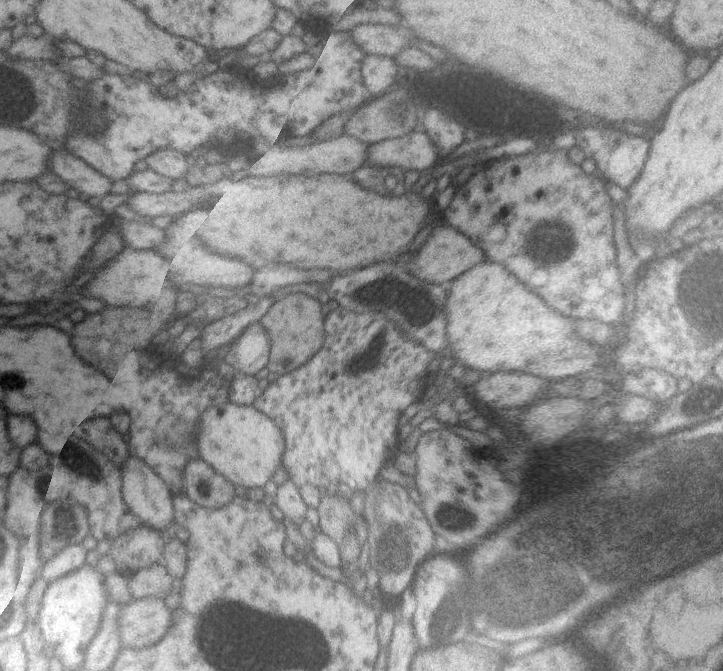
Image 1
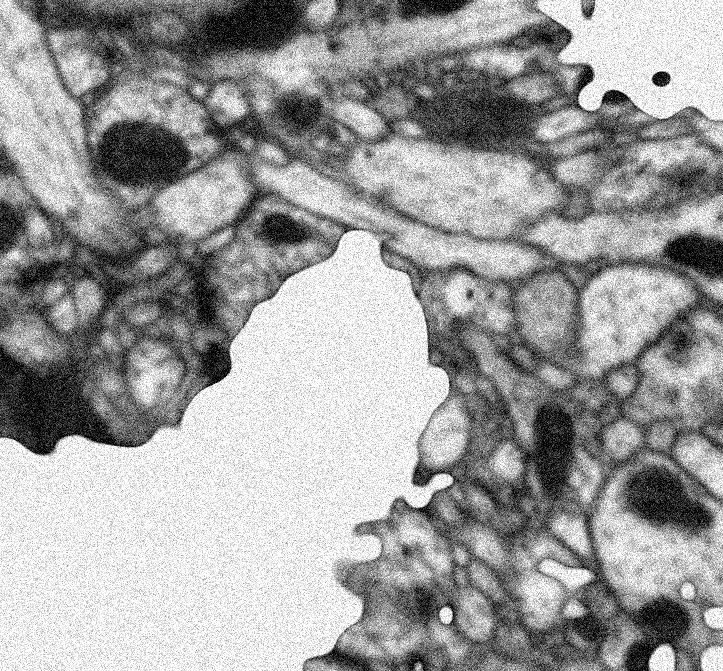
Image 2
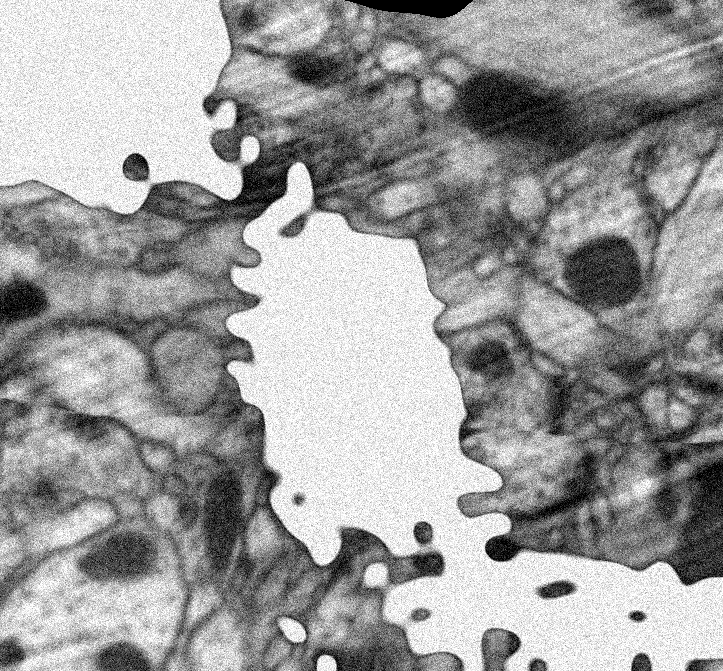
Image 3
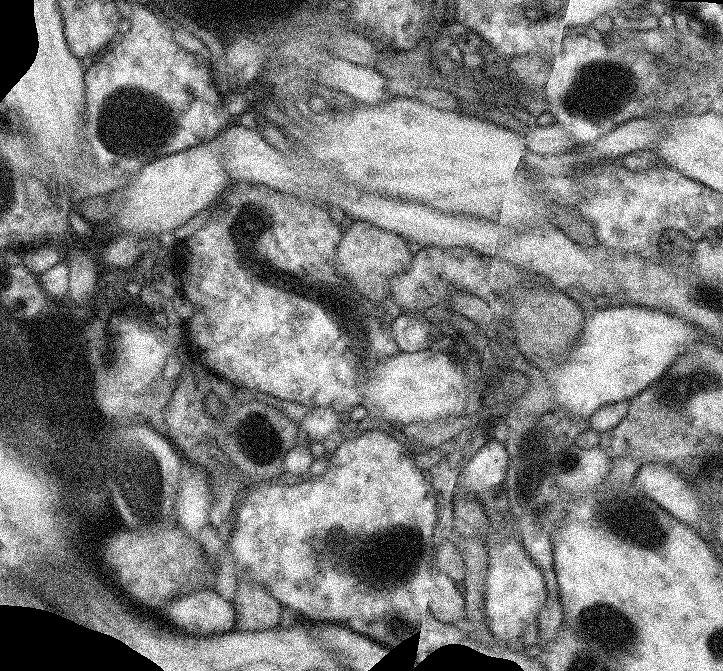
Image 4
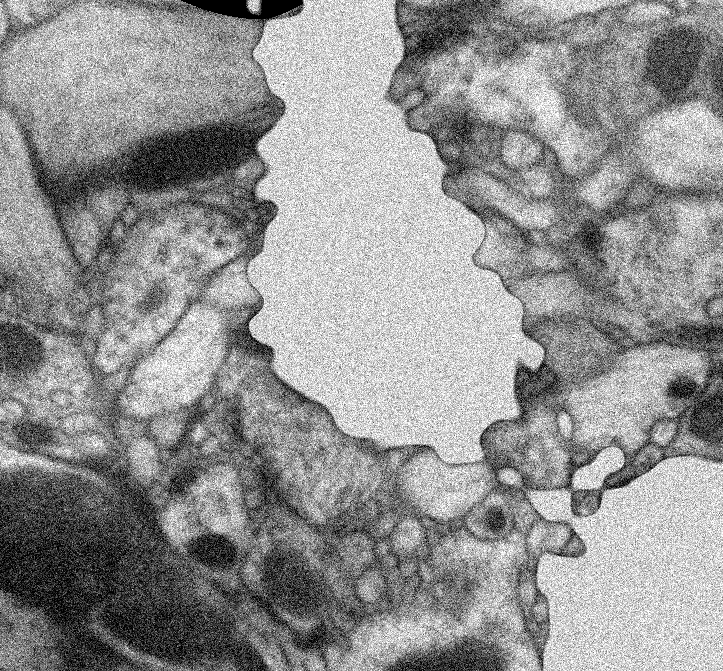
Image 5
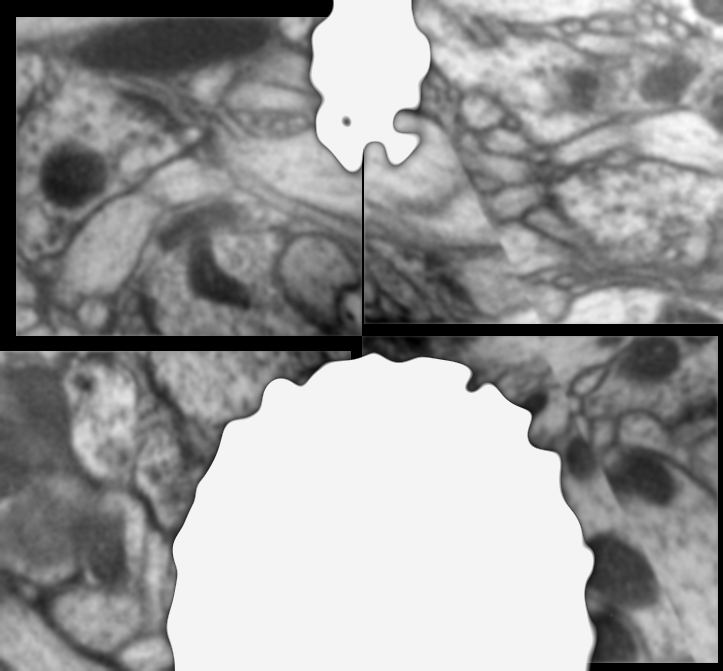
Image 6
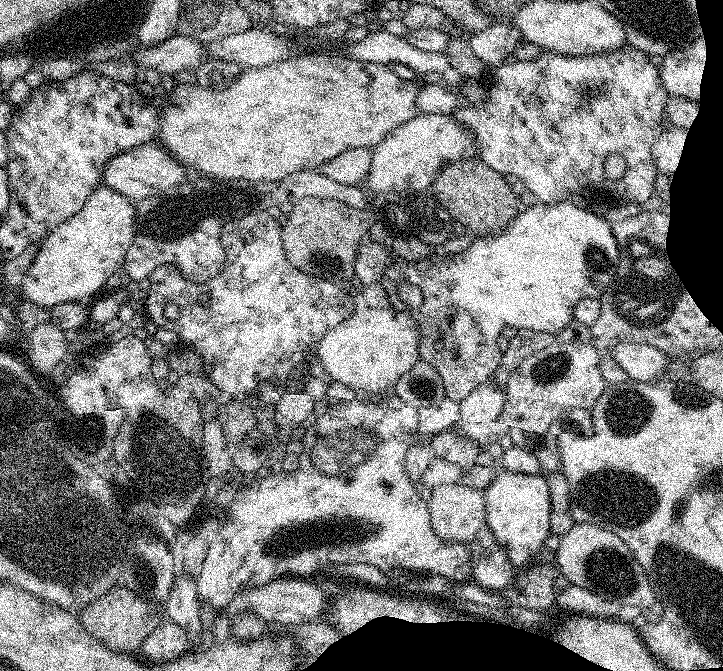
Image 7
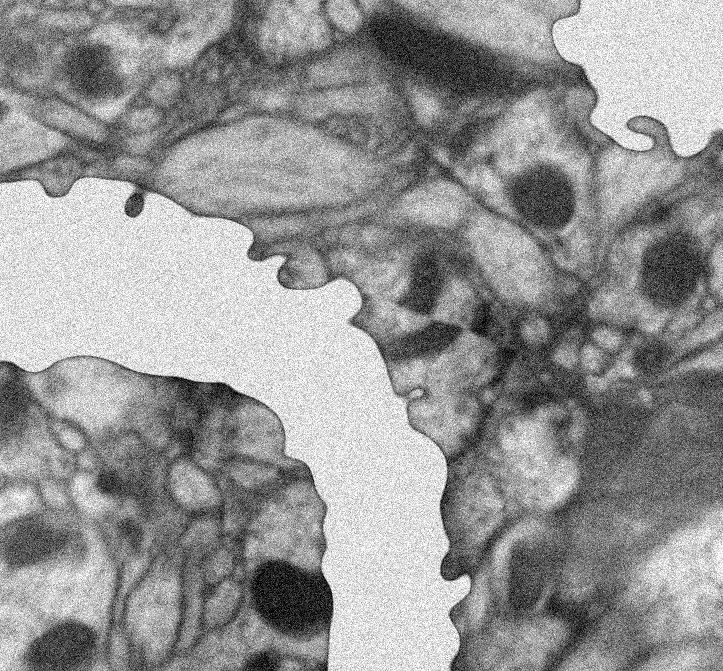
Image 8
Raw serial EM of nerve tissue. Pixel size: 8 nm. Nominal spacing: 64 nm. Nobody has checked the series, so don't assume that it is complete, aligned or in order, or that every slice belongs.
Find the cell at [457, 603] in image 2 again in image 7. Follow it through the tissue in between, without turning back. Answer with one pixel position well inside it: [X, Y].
[457, 512]

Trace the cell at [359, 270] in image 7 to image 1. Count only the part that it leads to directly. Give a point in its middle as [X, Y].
[251, 350]

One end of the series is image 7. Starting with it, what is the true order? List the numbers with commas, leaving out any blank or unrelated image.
7, 5, 1, 6, 8, 4, 3, 2

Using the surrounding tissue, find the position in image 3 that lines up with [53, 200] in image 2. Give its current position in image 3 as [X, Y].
[681, 322]

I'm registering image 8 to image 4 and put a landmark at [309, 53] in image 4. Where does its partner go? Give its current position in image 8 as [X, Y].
[365, 90]

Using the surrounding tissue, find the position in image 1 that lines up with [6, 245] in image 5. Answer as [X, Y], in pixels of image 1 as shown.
[706, 169]

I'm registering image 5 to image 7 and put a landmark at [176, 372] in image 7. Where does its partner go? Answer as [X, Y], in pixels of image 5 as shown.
[267, 501]

